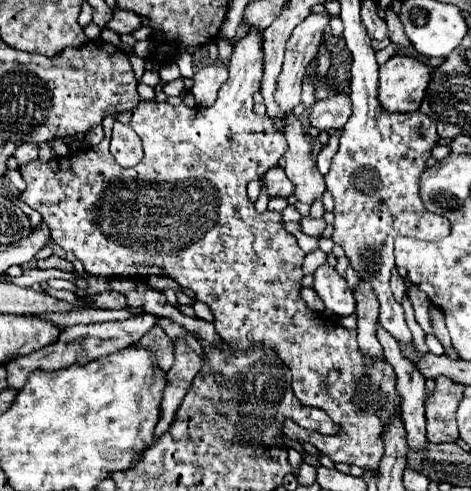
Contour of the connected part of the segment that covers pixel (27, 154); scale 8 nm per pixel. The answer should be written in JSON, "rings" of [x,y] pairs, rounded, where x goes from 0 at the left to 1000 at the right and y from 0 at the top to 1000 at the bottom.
{"rings":[[[49,291],[49,295],[40,295],[40,303],[32,308],[32,324],[40,328],[40,336],[49,336],[49,332],[62,332],[62,328],[79,324],[79,303],[83,303],[83,295]]]}

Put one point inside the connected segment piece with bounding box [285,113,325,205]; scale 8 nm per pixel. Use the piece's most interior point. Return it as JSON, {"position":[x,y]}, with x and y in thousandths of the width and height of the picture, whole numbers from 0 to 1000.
{"position":[656,379]}

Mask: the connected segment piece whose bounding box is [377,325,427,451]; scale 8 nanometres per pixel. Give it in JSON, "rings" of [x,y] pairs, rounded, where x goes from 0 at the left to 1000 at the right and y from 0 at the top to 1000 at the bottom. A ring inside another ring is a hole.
{"rings":[[[809,662],[800,670],[800,686],[817,711],[822,739],[839,756],[839,784],[843,784],[843,800],[851,804],[851,849],[856,849],[856,862],[864,874],[864,898],[868,898],[873,914],[890,919],[907,906],[902,833],[898,833],[898,821],[907,809],[902,804],[902,772],[877,747],[877,739],[851,723],[839,686],[830,686],[830,678],[822,678]]]}

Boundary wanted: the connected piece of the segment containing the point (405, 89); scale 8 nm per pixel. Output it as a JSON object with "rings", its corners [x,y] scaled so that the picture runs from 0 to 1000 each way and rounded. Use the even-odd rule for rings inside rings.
{"rings":[[[839,112],[805,132],[805,210],[826,230],[885,226],[915,153],[911,132],[873,116]]]}

